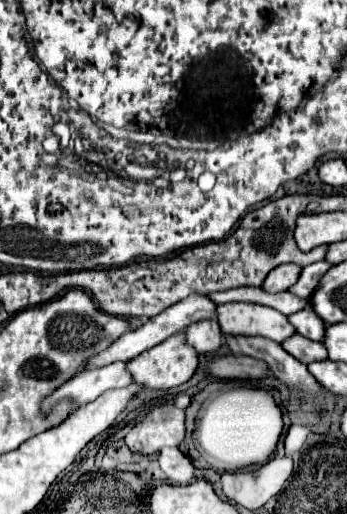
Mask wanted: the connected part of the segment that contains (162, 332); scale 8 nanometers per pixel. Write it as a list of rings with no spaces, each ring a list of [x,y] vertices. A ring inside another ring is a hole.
[[[190,295],[186,297],[184,301],[178,301],[176,305],[168,307],[166,311],[158,313],[156,317],[148,319],[148,323],[144,323],[142,327],[134,329],[134,331],[128,331],[124,333],[122,337],[118,337],[108,349],[104,349],[102,353],[90,357],[86,363],[84,363],[84,369],[96,369],[96,367],[104,367],[104,365],[110,365],[110,363],[116,363],[116,361],[130,361],[134,357],[138,357],[142,351],[162,343],[164,339],[168,339],[170,335],[178,333],[178,331],[184,331],[192,321],[198,321],[198,319],[212,319],[216,313],[216,305],[206,297],[206,295]]]

